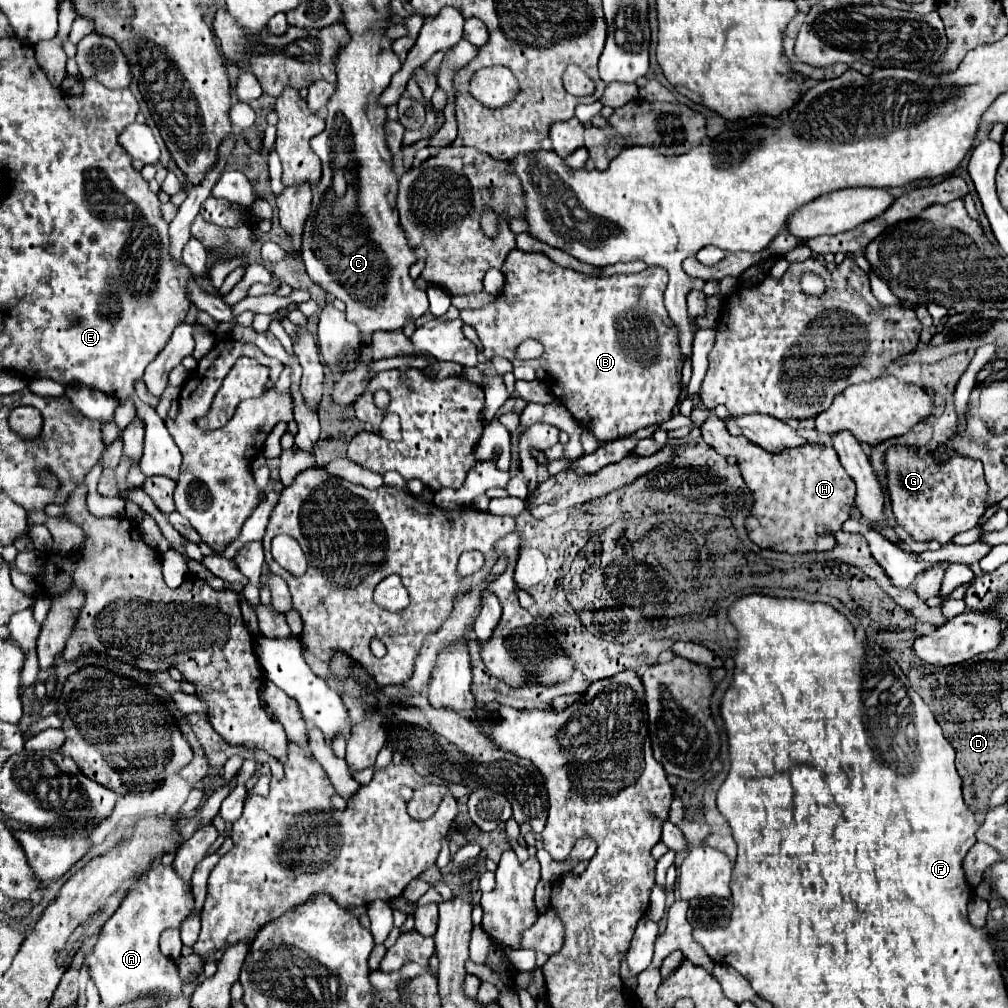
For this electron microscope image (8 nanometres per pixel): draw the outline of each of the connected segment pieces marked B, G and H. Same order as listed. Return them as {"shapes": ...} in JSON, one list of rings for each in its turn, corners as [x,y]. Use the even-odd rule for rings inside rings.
{"shapes":[[[[515,248],[501,272],[505,286],[499,298],[489,306],[461,312],[461,320],[475,328],[485,358],[505,356],[513,364],[533,366],[537,378],[549,386],[553,396],[605,444],[671,418],[671,410],[681,394],[683,360],[677,330],[663,306],[663,292],[667,288],[667,272],[663,268],[593,278],[563,268],[543,254],[527,254]],[[527,338],[539,340],[545,352],[535,360],[521,362],[515,358],[515,348]]],[[[889,448],[887,458],[887,486],[897,522],[915,540],[937,540],[939,544],[951,542],[959,532],[971,530],[985,512],[987,482],[983,478],[983,464],[971,458],[953,456],[943,466],[935,464],[933,454],[925,458],[911,448]]],[[[709,416],[701,426],[703,440],[725,458],[735,458],[741,476],[753,492],[751,516],[757,518],[759,528],[747,528],[747,536],[759,548],[803,554],[831,550],[837,540],[835,532],[849,520],[851,506],[855,502],[855,482],[839,462],[835,448],[831,446],[799,446],[779,454],[771,454],[745,438],[731,438],[723,430],[723,420]]]]}

